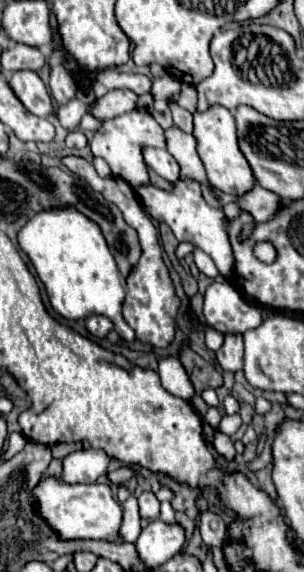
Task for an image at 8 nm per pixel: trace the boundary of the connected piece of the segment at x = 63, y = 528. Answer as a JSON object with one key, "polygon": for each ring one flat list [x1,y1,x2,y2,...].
{"polygon":[[42,478,34,488,34,496,38,500,40,516,60,534,64,540,76,538,94,538,94,540,120,540,120,524,122,524,122,506,112,496,110,486,106,484,66,484,54,478]]}

